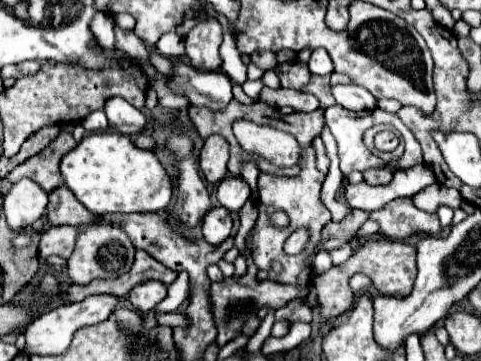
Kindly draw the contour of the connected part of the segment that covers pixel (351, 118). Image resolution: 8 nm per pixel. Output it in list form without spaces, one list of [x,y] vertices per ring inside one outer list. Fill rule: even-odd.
[[[340,104],[330,108],[330,116],[326,116],[326,124],[332,136],[338,142],[340,170],[342,174],[350,174],[354,170],[370,170],[370,168],[388,168],[388,162],[376,158],[366,150],[362,142],[362,134],[376,124],[394,126],[394,116],[388,112],[370,110],[370,112],[352,112]]]

